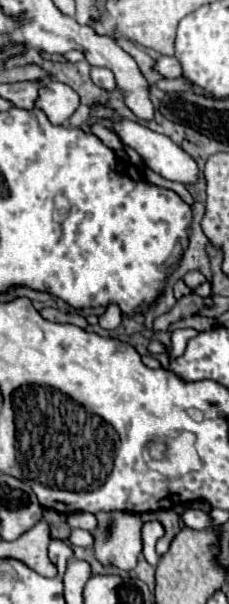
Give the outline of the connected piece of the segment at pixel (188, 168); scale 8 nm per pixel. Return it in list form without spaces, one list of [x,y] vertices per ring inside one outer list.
[[[119,119],[119,121],[103,121],[103,125],[111,131],[115,131],[119,135],[119,139],[133,147],[145,161],[145,165],[149,169],[153,169],[155,173],[159,173],[161,177],[169,179],[169,181],[179,181],[183,185],[195,185],[197,179],[199,179],[199,167],[197,163],[193,161],[193,157],[189,153],[185,153],[179,145],[175,145],[169,137],[161,135],[161,133],[155,133],[151,131],[149,127],[141,125],[141,123],[135,123],[135,121],[127,121],[127,119]]]

